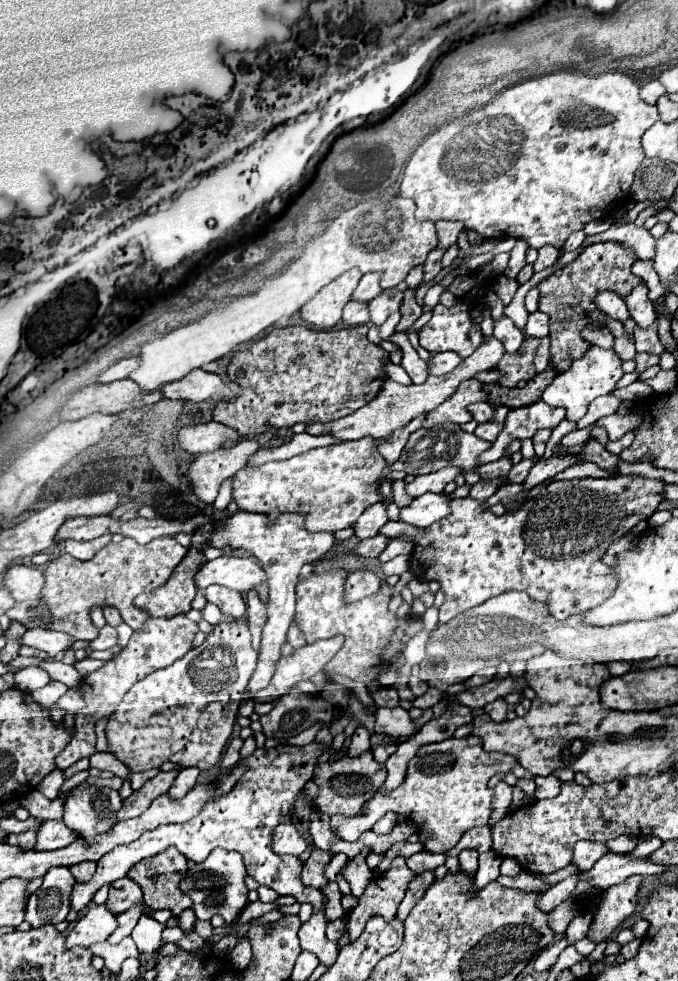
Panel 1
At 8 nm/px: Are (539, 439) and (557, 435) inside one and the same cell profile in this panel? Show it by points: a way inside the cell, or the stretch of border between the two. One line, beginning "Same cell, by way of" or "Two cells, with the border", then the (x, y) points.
Two cells, with the border (543, 458), (546, 450), (546, 445), (552, 434), (552, 430)

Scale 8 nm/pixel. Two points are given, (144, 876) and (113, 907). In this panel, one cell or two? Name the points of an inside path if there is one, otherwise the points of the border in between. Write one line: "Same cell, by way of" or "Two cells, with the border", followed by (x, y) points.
Two cells, with the border (128, 876), (130, 879), (132, 879), (132, 881), (135, 881), (142, 888), (143, 900), (145, 900), (145, 902), (149, 905), (149, 908), (155, 910)

